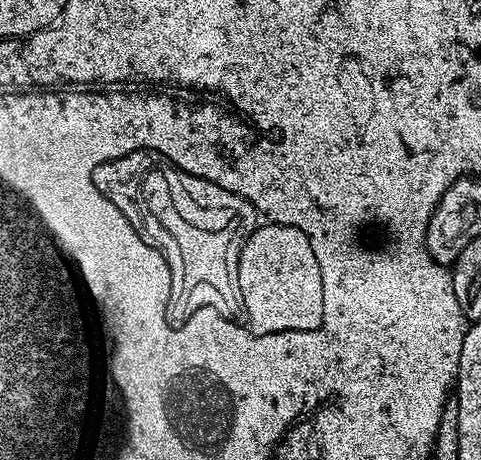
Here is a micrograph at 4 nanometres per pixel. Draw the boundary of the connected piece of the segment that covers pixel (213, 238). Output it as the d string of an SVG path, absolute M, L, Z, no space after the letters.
M135 150L113 162L104 162L98 168L94 168L92 179L98 192L102 192L102 196L106 196L106 200L110 200L110 204L114 204L114 208L118 208L118 212L122 212L124 219L136 229L138 237L142 239L140 246L148 246L148 250L152 250L152 254L156 254L156 266L164 266L164 270L168 270L168 282L164 282L164 302L160 302L160 322L164 322L166 328L176 328L189 314L202 308L214 308L214 312L218 312L223 318L236 320L241 317L240 289L236 279L238 260L246 240L256 231L258 225L256 210L251 206L253 203L249 199L238 196L226 188L218 188L218 184L214 184L210 180L202 180L198 176L179 170L170 159L164 158L153 150Z

